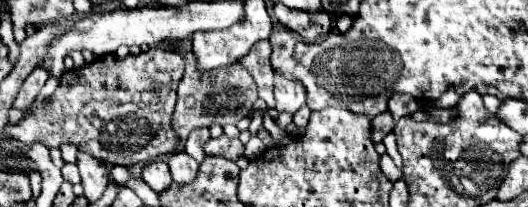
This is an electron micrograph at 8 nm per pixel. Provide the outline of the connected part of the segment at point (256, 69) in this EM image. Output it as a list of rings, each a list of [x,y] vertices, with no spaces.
[[[263,40],[263,42],[257,42],[251,48],[251,52],[247,54],[247,58],[241,58],[239,62],[243,66],[247,66],[249,74],[255,78],[255,82],[259,86],[259,98],[269,108],[273,108],[275,106],[275,100],[273,100],[273,70],[271,70],[269,56],[271,56],[271,44],[269,44],[269,40]]]

